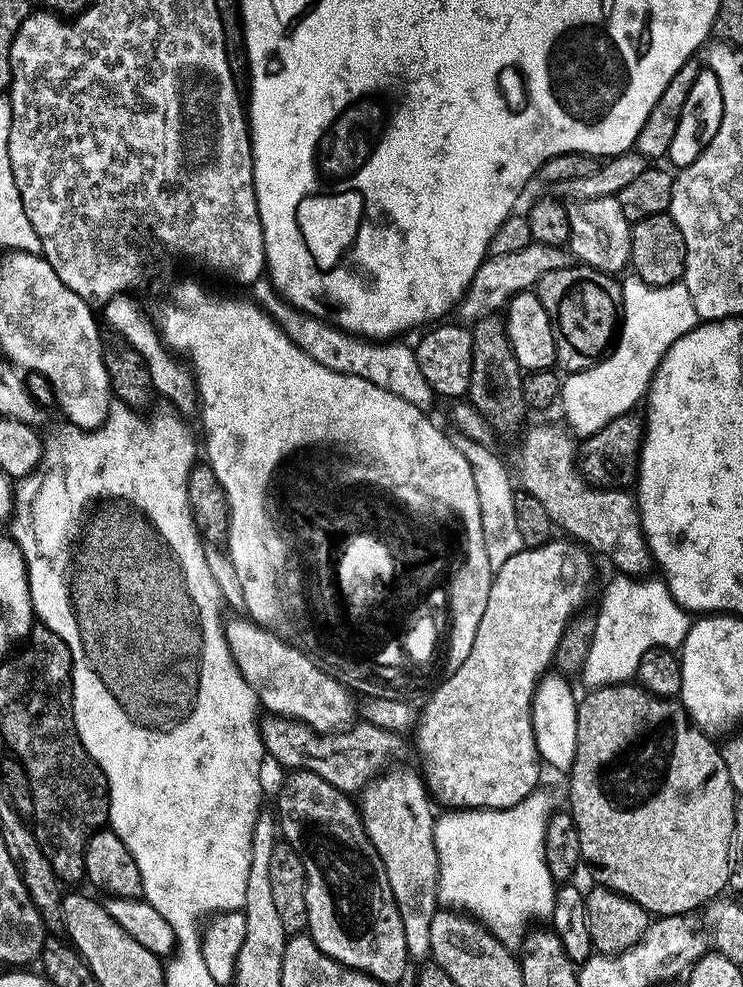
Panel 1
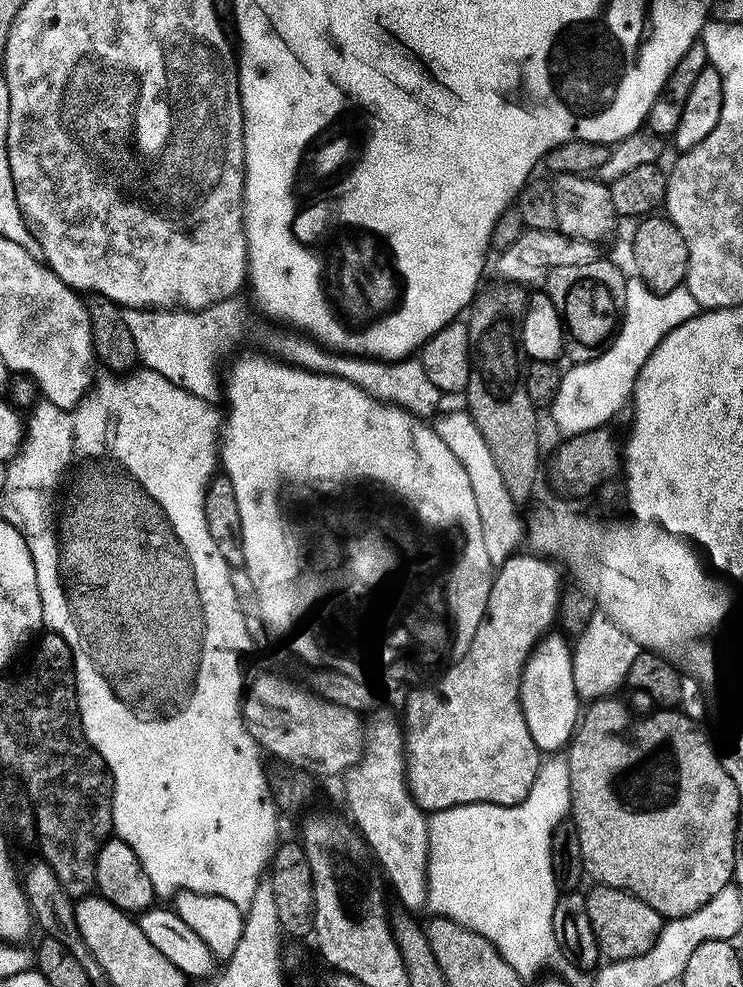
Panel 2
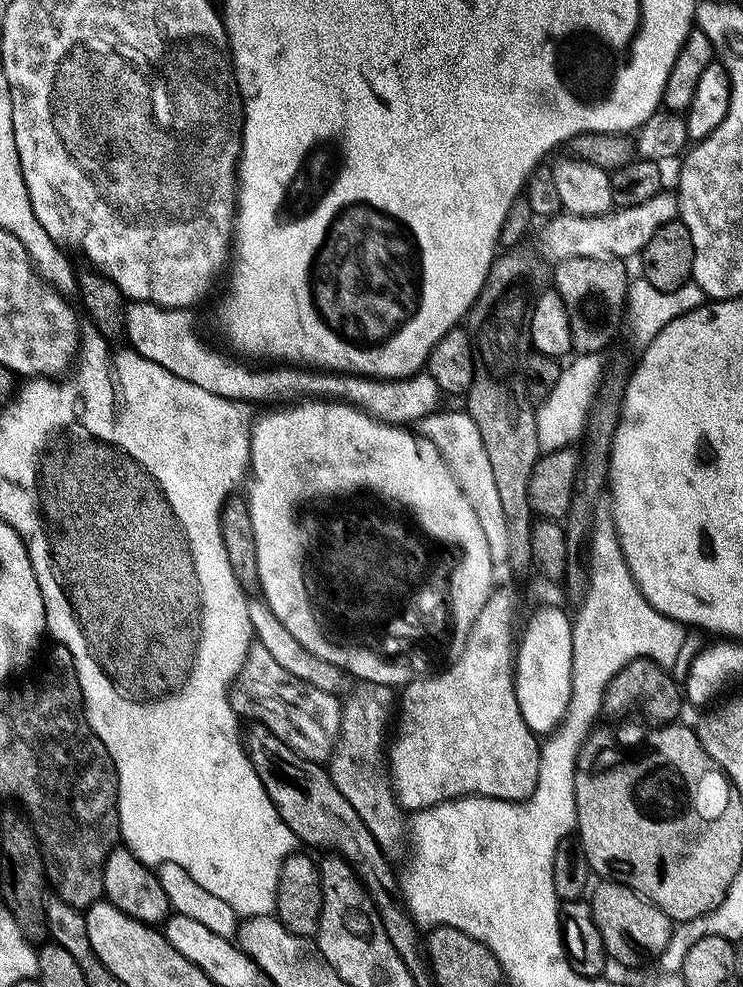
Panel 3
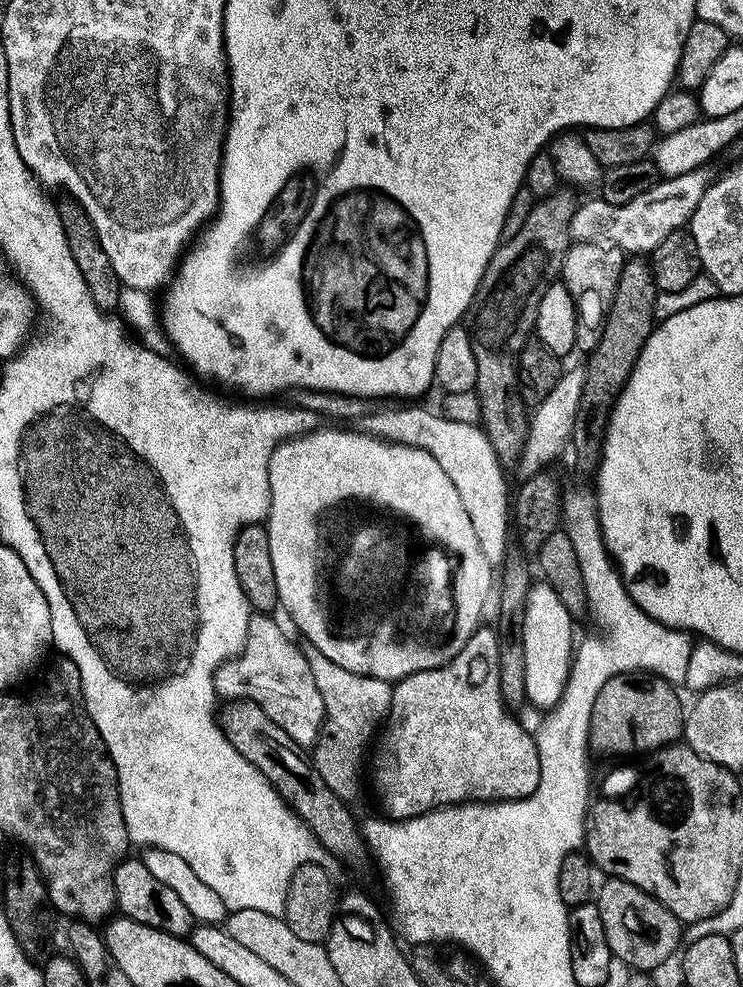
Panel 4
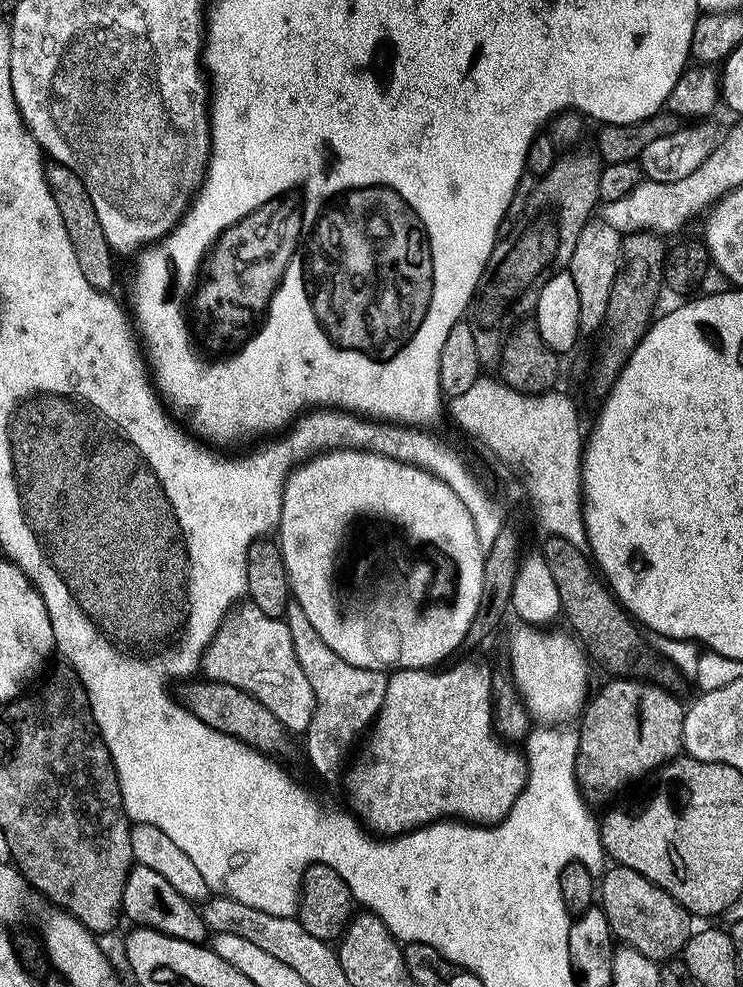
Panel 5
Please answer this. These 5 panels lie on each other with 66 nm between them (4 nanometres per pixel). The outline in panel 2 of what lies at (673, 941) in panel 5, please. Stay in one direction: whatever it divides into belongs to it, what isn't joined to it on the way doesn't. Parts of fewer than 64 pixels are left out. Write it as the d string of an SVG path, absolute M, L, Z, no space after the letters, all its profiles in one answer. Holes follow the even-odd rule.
M596 884L587 889L584 897L586 910L590 914L590 926L596 935L601 957L609 961L631 959L650 950L662 925L661 916L646 902L636 896L623 892L620 888L611 888L605 884Z

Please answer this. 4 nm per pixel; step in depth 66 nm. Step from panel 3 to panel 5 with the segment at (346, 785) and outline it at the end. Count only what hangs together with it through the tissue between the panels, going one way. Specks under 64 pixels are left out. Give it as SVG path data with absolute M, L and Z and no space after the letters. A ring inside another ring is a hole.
M289 607L286 623L294 642L294 654L298 654L298 666L302 666L302 674L310 681L310 690L314 690L314 714L308 731L302 736L308 764L322 779L339 781L353 751L352 743L361 739L362 733L376 719L382 698L386 698L388 676L374 668L350 666L350 662L338 658L338 654L318 638L318 630L310 626L310 618L306 618L300 608Z

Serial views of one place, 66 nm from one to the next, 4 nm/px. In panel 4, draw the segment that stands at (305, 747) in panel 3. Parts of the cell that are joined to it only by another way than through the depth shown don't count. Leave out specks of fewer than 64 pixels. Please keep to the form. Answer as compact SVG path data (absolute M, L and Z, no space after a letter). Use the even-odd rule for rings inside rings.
M256 614L249 619L248 640L237 656L224 661L213 674L214 690L221 701L249 700L262 706L296 744L311 746L320 737L320 728L324 725L322 694L314 686L301 649L288 641L287 634L272 618L268 614Z

